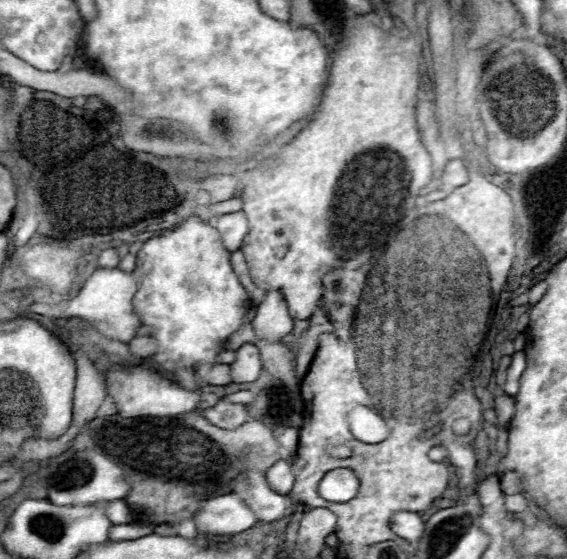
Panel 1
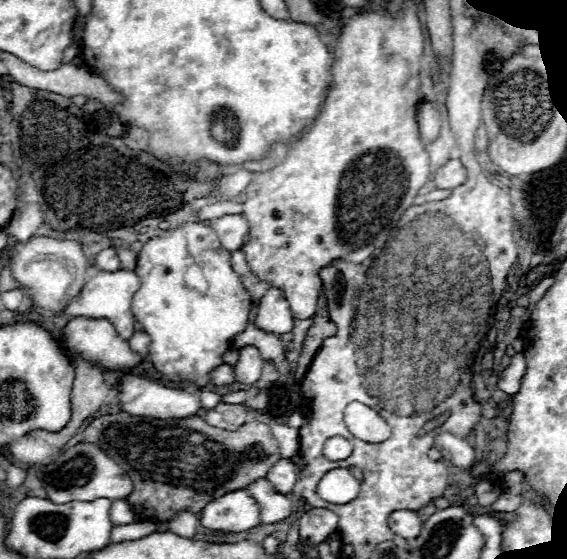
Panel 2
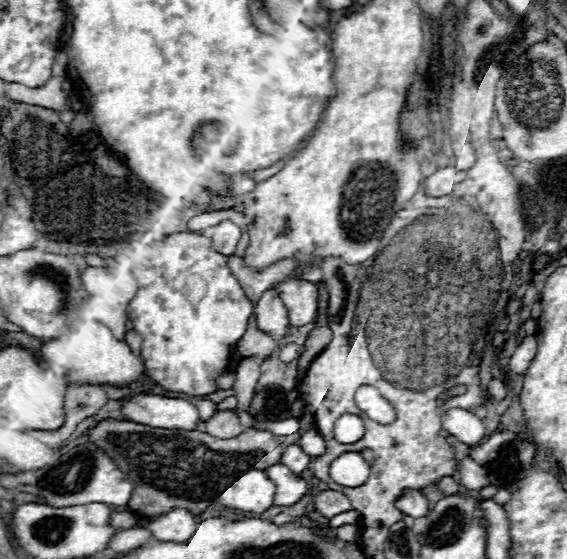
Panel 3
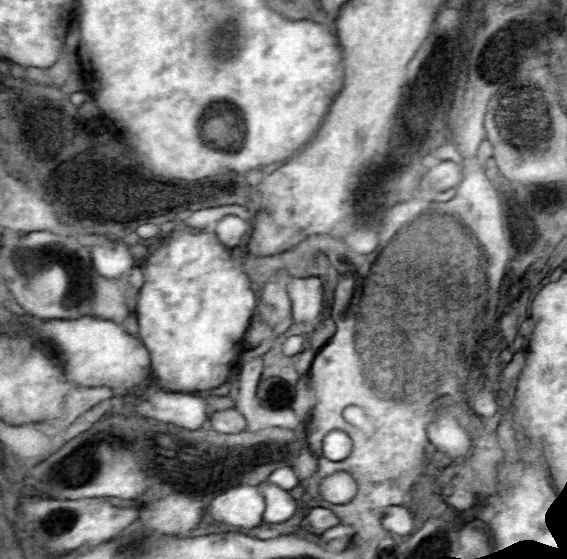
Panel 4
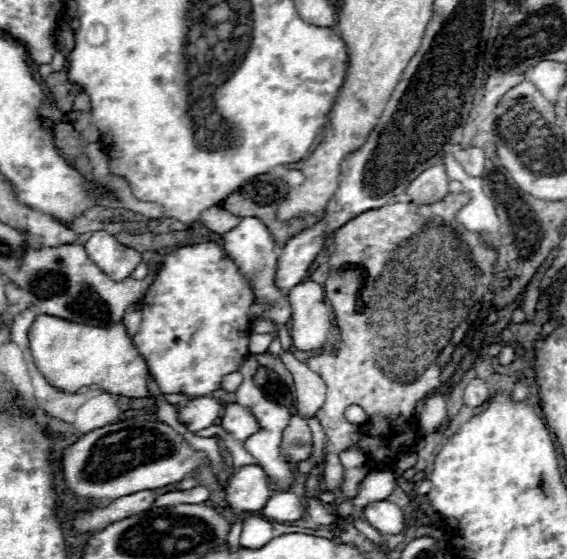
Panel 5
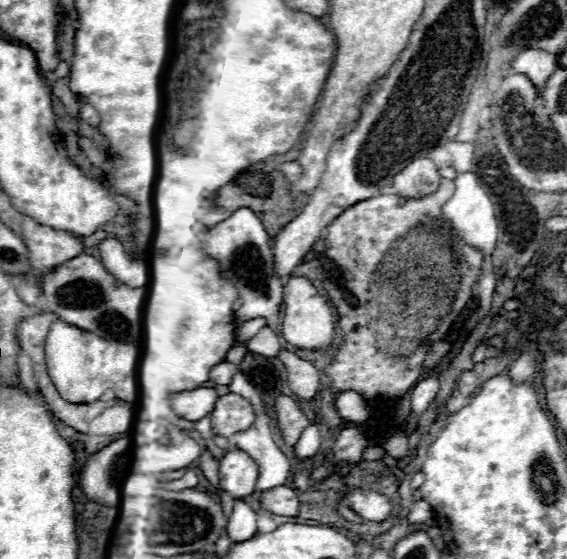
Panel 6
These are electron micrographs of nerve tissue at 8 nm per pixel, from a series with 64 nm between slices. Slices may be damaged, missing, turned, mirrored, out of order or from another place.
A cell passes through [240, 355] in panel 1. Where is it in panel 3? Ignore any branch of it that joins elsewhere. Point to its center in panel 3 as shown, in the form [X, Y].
[246, 376]

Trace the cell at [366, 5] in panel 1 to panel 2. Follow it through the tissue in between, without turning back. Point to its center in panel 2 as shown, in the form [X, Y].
[352, 0]

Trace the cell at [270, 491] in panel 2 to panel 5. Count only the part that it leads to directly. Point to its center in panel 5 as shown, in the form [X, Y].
[282, 507]

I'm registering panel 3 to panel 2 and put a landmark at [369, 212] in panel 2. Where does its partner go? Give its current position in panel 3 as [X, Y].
[365, 218]

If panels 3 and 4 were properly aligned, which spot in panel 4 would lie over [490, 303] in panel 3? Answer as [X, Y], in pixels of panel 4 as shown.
[479, 321]

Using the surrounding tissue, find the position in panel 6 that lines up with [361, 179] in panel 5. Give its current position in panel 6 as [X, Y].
[352, 170]

